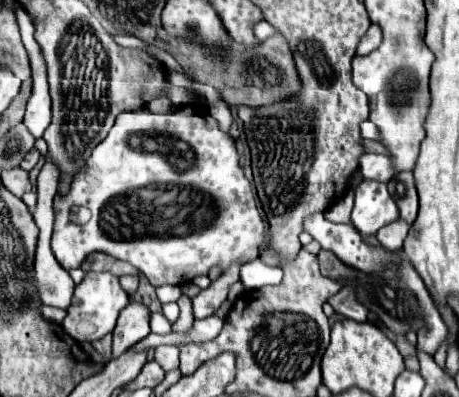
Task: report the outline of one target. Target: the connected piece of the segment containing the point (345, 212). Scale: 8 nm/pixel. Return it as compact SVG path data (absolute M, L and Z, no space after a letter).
M350 190L342 200L338 200L338 204L334 204L334 208L330 208L330 212L324 212L324 218L330 222L350 222L352 202L354 202L354 192Z

